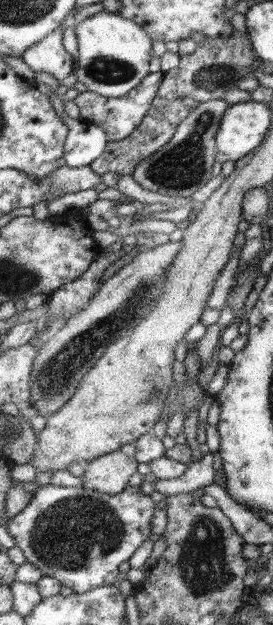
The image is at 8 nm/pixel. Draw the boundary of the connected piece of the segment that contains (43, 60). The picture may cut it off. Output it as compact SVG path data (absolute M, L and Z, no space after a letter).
M58 26L41 42L30 46L21 57L34 71L51 74L58 81L74 73L74 60L63 44L64 26Z

